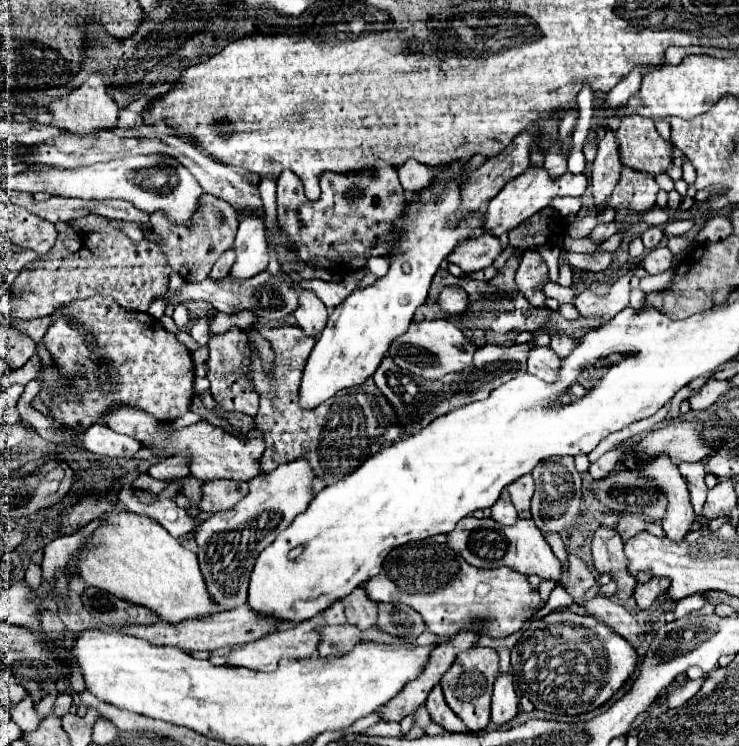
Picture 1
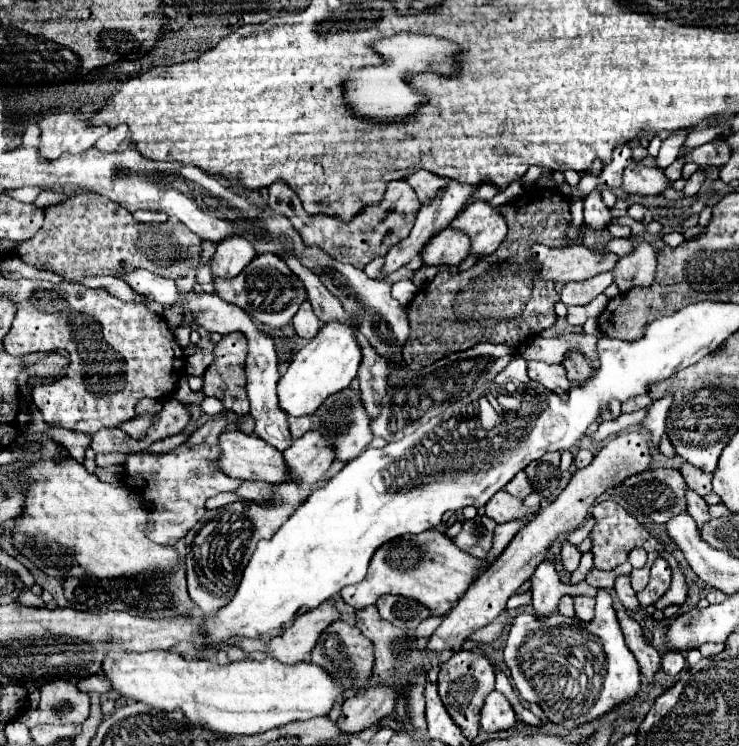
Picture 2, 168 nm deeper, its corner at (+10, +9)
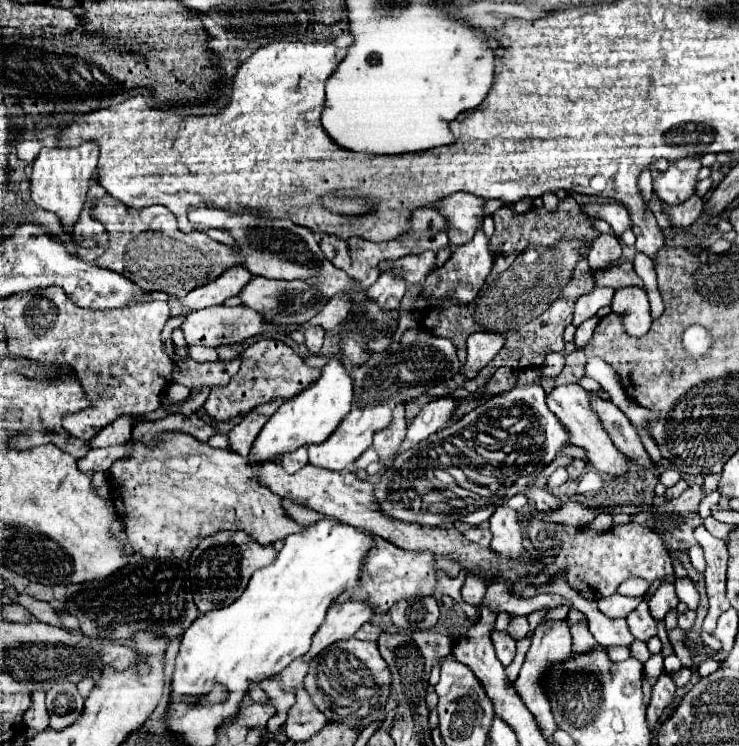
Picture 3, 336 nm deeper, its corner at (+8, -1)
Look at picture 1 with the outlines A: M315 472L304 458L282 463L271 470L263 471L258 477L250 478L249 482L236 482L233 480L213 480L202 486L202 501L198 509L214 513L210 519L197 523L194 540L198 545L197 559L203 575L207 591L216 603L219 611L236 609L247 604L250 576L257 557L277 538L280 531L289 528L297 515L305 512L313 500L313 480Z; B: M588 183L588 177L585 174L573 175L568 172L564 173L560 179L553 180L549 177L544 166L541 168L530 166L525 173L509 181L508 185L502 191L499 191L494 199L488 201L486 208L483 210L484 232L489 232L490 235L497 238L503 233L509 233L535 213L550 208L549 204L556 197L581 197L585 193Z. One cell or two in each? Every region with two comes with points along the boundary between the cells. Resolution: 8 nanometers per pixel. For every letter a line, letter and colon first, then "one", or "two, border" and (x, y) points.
A: two, border (248, 482), (247, 494), (239, 502), (230, 508), (219, 510), (214, 514)
B: one

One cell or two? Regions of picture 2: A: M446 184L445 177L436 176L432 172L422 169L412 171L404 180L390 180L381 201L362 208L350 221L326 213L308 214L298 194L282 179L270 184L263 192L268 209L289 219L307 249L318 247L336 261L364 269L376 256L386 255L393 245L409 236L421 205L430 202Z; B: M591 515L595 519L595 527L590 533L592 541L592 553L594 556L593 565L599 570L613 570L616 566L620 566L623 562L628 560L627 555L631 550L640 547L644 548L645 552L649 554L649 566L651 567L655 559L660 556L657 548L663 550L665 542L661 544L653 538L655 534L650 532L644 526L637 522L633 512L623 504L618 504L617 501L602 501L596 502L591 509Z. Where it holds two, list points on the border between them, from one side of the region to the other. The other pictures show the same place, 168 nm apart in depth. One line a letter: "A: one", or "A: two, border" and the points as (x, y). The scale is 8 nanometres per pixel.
A: two, border (403, 181), (414, 191), (416, 197), (422, 203)
B: one

